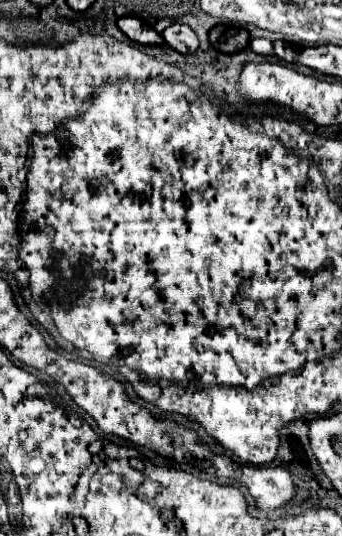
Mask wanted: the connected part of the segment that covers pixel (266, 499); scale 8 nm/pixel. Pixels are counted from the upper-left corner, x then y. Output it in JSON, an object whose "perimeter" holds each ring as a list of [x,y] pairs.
{"perimeter":[[[237,466],[233,480],[243,482],[255,498],[255,506],[265,512],[287,506],[295,498],[293,478],[283,468]]]}

